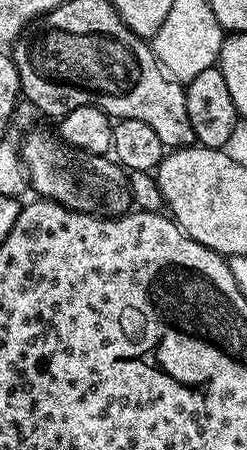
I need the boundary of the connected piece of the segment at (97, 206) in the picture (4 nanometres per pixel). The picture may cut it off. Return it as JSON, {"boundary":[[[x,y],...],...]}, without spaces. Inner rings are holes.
{"boundary":[[[37,132],[24,134],[21,159],[28,174],[28,184],[38,198],[54,201],[77,213],[93,213],[96,217],[119,217],[130,212],[133,196],[129,190],[129,173],[116,160],[72,149],[56,132]]]}

